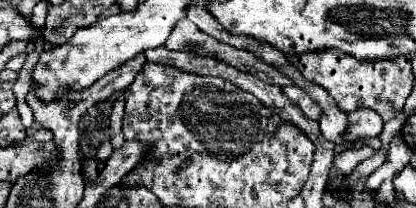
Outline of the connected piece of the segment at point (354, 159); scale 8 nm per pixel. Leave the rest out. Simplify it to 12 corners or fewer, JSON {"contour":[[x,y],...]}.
{"contour":[[365,145],[335,157],[341,175],[349,175],[361,161],[375,155]]}

